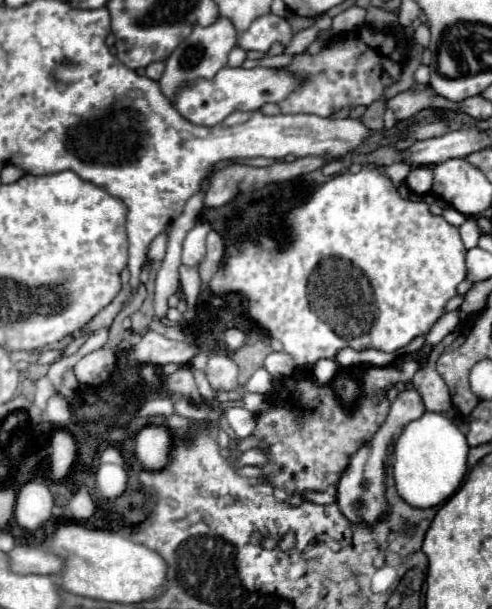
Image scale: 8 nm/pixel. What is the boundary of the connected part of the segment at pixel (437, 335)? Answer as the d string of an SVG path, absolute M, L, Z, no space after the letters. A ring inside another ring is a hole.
M450 311L450 313L446 313L436 325L434 325L434 329L426 335L426 341L424 341L424 345L430 345L430 347L436 347L448 333L452 333L456 327L458 327L458 311Z

